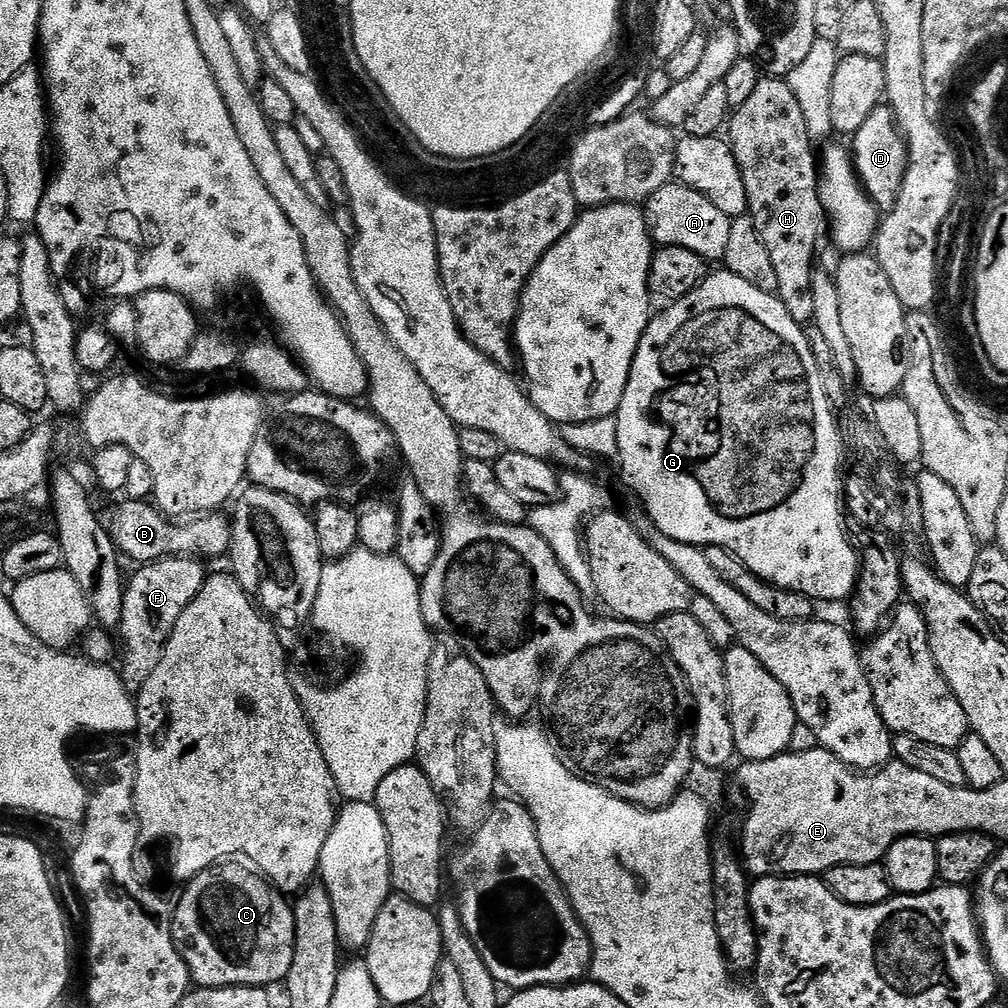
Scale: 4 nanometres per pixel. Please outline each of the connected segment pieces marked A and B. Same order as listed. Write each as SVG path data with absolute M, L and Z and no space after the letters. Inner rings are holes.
M673 182L662 186L646 202L648 226L657 245L669 248L682 246L682 250L694 250L702 259L709 262L723 261L726 246L730 243L733 217L722 214L710 198L690 186Z
M124 498L121 504L102 512L104 528L116 544L121 557L137 560L137 565L151 564L153 560L164 560L168 556L205 558L204 556L229 555L232 547L232 522L219 511L201 514L183 522L173 522L148 500Z

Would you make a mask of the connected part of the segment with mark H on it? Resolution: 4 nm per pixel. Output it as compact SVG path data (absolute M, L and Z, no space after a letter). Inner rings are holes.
M761 78L754 94L750 94L750 99L746 101L746 106L733 111L726 128L726 136L746 182L748 212L756 223L762 242L766 242L770 262L774 262L774 270L778 273L780 301L797 324L811 325L815 321L812 277L817 267L816 247L820 244L820 236L829 235L830 225L828 213L825 212L820 197L822 180L818 175L818 152L812 149L815 148L814 141L806 130L802 106L798 106L798 98L794 98L794 90L790 90L787 79Z

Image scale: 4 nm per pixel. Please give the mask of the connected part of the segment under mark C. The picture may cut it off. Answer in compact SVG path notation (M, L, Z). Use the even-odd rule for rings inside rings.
M224 862L219 866L208 868L205 872L199 872L193 880L187 881L184 893L180 896L180 905L177 903L174 908L174 936L178 941L180 953L184 955L184 961L192 970L192 979L201 988L230 988L233 986L273 986L279 982L287 981L288 971L294 962L294 914L292 913L293 905L286 901L285 893L277 892L271 883L263 875L255 871L247 872L244 868L239 868L239 863Z

